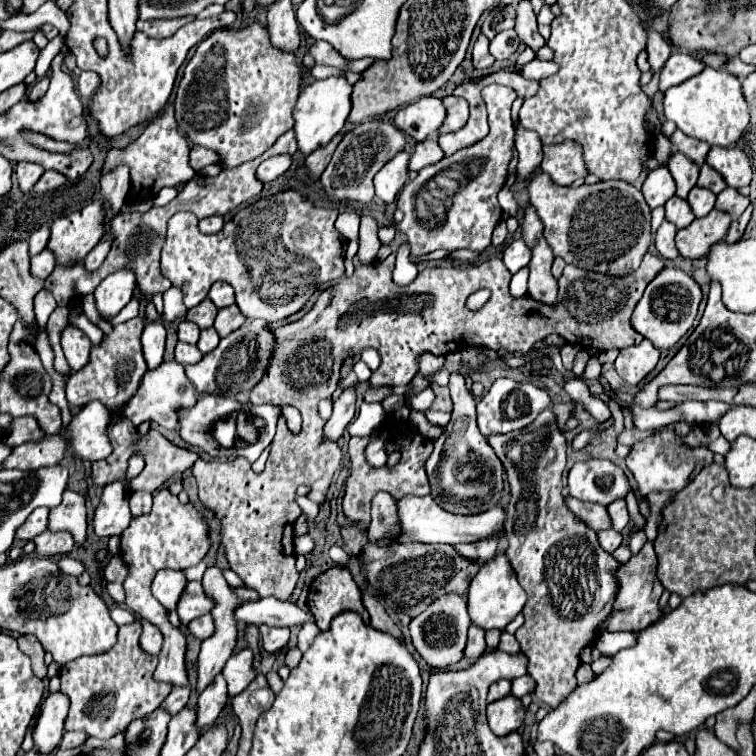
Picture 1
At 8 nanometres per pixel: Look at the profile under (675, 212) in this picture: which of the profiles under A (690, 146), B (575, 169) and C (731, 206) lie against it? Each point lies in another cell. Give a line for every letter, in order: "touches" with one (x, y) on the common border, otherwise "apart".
A: apart
B: apart
C: apart

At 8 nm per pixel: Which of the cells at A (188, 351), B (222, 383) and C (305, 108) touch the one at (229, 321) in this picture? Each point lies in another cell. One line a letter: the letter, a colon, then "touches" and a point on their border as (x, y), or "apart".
A: apart
B: touches (234, 331)
C: apart

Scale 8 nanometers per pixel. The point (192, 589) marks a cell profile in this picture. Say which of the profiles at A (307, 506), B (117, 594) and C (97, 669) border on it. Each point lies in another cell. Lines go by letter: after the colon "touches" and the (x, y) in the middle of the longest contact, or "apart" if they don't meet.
A: apart
B: apart
C: apart

